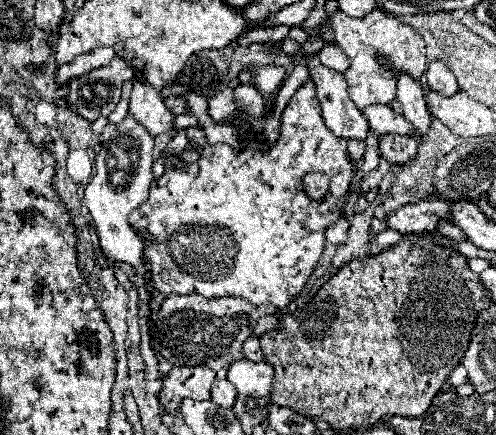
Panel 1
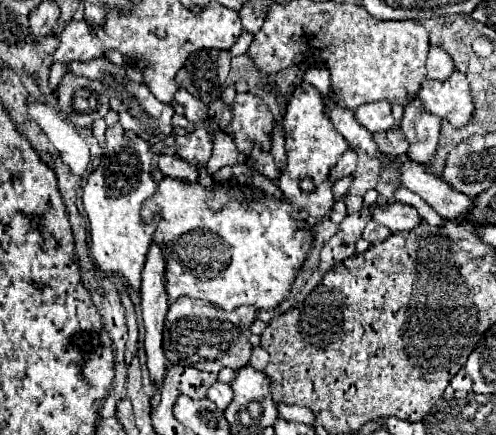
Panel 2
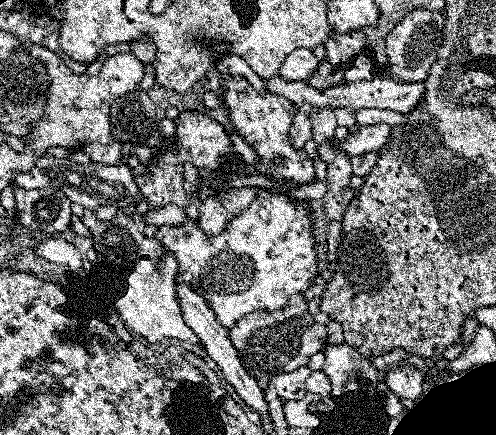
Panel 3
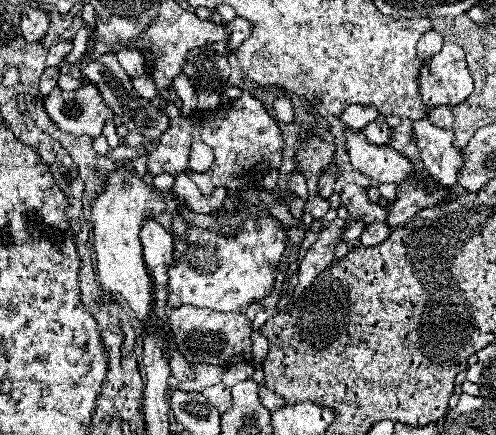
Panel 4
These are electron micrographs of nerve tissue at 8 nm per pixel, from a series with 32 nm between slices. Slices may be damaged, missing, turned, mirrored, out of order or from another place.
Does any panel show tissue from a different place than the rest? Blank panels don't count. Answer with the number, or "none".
none

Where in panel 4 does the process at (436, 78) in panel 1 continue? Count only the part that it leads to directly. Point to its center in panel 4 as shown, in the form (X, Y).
(431, 43)

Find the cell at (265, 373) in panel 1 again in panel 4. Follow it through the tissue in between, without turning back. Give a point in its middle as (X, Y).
(244, 429)

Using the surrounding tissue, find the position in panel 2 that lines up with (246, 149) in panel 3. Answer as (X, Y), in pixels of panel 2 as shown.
(283, 159)

